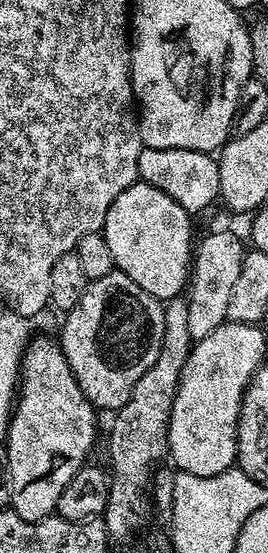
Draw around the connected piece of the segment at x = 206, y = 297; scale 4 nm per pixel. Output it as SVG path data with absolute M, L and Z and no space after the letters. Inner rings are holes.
M216 230L194 246L194 257L190 267L190 281L186 287L188 299L188 328L192 339L205 338L214 332L228 316L230 291L238 281L238 272L242 272L242 260L246 246L232 230Z

